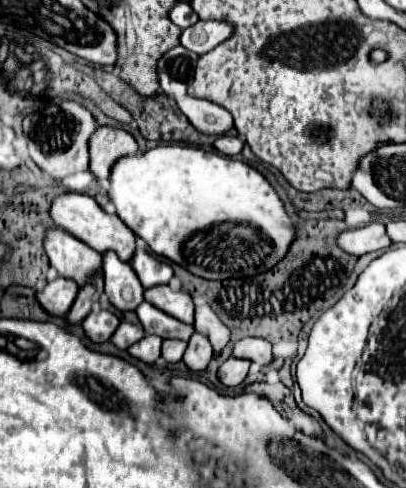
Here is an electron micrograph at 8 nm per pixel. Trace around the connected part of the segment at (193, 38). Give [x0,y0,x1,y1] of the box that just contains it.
[180,21,232,55]

